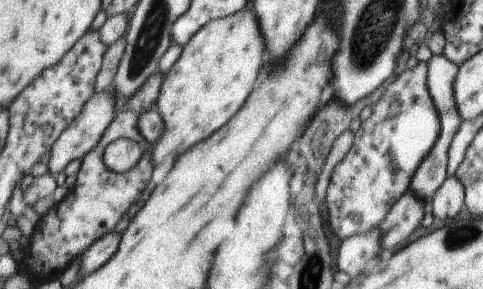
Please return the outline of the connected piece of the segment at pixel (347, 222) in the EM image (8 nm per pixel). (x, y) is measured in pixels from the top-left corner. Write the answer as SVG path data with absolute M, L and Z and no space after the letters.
M419 61L414 68L404 70L388 84L381 98L372 106L371 116L354 133L351 150L337 164L328 190L327 203L330 224L342 240L355 234L367 233L384 222L400 196L409 190L412 176L437 142L440 118L427 86L427 65L427 62Z

